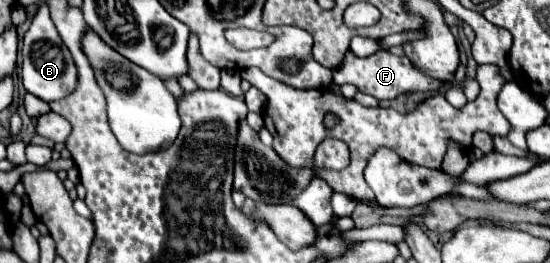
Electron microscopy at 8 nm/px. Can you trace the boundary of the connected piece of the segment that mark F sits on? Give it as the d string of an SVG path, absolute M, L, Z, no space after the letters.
M346 52L346 56L342 58L342 62L332 68L334 74L334 82L338 86L342 84L352 84L356 86L360 92L370 94L378 100L392 100L404 92L436 92L442 88L440 82L428 78L426 74L420 74L412 62L406 56L392 56L388 52L380 52L380 54L372 54L368 58L358 58L352 52Z

